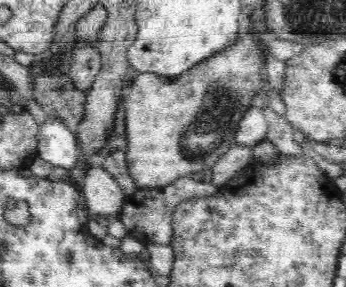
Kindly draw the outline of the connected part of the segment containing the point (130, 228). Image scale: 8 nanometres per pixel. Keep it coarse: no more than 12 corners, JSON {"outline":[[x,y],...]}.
{"outline":[[192,175],[126,195],[119,220],[144,244],[172,239],[173,209],[220,187]]}

